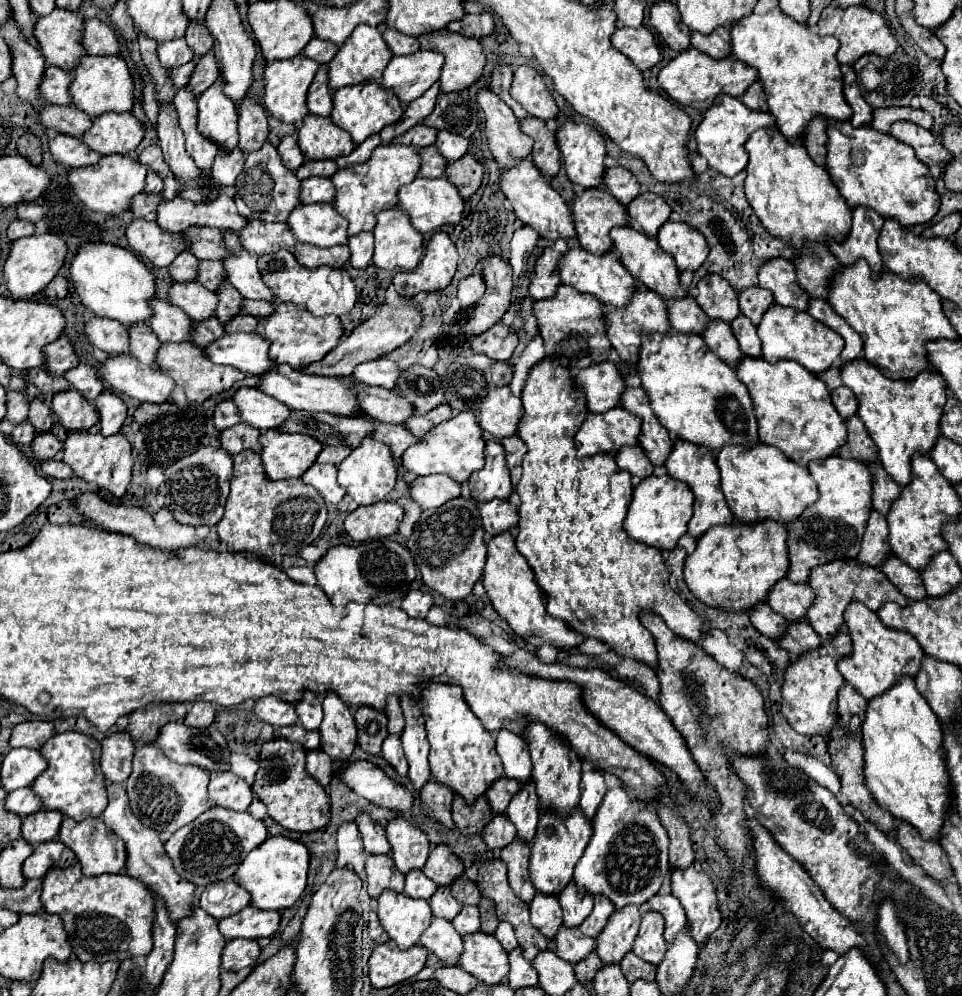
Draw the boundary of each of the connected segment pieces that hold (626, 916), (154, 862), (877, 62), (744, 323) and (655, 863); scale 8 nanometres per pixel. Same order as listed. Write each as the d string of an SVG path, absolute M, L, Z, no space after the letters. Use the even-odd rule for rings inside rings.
M628 906L614 912L604 926L604 932L596 936L596 952L604 964L620 962L626 952L632 950L634 938L640 926L640 908Z
M108 784L108 806L102 812L102 820L104 824L108 824L108 828L112 828L112 832L116 832L116 836L120 836L120 840L124 840L126 848L128 848L128 864L126 864L126 872L134 878L138 878L140 882L144 882L152 892L160 894L170 910L170 918L172 922L184 918L190 912L190 906L194 904L194 884L186 882L184 878L180 878L176 874L176 870L172 868L172 860L168 860L168 854L164 854L164 846L158 838L158 832L152 828L144 828L140 824L140 820L132 814L132 810L128 808L128 796L126 790L120 784Z
M896 50L892 56L876 56L876 54L866 54L862 56L856 64L854 64L854 70L856 74L860 74L868 64L872 64L880 76L878 84L874 90L864 90L862 96L864 100L872 106L872 108L884 108L884 106L910 106L910 100L912 96L916 96L916 90L918 90L918 66L916 66L916 60L910 58L904 50Z
M736 316L730 326L742 352L746 354L736 362L734 372L738 380L748 388L748 394L752 398L754 414L758 420L758 438L764 444L776 446L790 460L802 466L808 466L812 460L832 456L846 440L846 422L832 406L826 384L794 360L778 360L770 364L764 358L752 358L760 356L760 338L756 334L756 326L752 326L748 316Z
M624 786L612 788L606 792L596 816L592 818L594 834L584 850L584 856L578 860L574 868L574 882L580 888L580 892L590 894L604 894L608 896L616 908L622 908L626 904L644 904L650 896L654 896L664 880L664 874L670 870L668 862L668 834L662 828L656 810L642 800L634 800Z

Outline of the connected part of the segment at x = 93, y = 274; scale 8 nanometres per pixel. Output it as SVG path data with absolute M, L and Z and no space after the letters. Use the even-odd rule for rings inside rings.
M110 242L82 244L70 262L70 282L80 302L96 316L106 316L132 326L152 316L148 300L154 296L154 276L130 250Z

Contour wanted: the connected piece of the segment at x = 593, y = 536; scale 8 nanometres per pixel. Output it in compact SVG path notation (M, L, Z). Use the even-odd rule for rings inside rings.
M544 358L530 370L526 386L522 390L522 402L524 416L518 428L518 436L524 440L528 452L522 462L522 480L516 486L516 492L522 502L518 508L520 522L516 548L528 560L536 574L536 582L546 596L548 614L564 620L572 630L586 638L602 640L618 656L638 660L650 666L652 670L656 670L658 654L654 648L652 634L640 622L640 614L644 610L658 614L676 636L700 646L708 622L700 618L694 612L694 608L678 596L678 592L670 588L670 574L664 566L660 550L646 544L638 544L624 532L622 522L626 518L626 508L632 500L630 472L620 470L612 454L598 454L590 458L576 456L574 434L582 418L586 418L588 414L584 398L574 392L570 372L554 360Z

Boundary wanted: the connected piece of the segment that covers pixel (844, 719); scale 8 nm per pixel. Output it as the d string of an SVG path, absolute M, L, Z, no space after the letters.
M842 684L840 692L838 692L838 712L840 712L840 724L844 728L848 728L848 720L852 714L858 714L860 718L864 718L864 710L866 710L866 700L864 696L860 696L860 692L856 692L856 688L852 688L850 684Z

